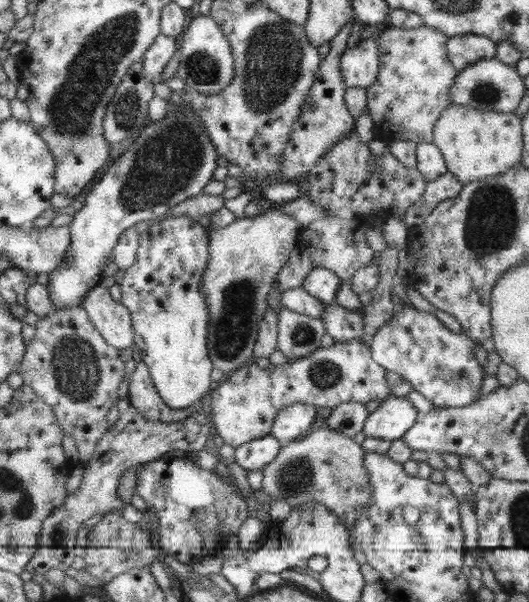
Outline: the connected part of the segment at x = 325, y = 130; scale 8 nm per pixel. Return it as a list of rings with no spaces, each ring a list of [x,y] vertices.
[[[347,22],[342,27],[339,33],[335,34],[330,39],[330,48],[328,54],[322,59],[321,65],[318,66],[317,77],[314,78],[314,83],[309,91],[311,95],[311,106],[307,106],[303,113],[299,115],[299,121],[294,125],[294,133],[291,134],[290,141],[287,142],[285,156],[283,156],[282,167],[275,176],[271,176],[271,181],[251,180],[242,177],[242,188],[247,192],[259,194],[264,188],[271,183],[280,181],[297,182],[299,178],[307,177],[311,170],[318,166],[322,161],[323,155],[327,155],[326,151],[334,146],[343,136],[353,134],[355,131],[355,123],[357,119],[353,118],[345,104],[345,86],[339,74],[338,61],[342,53],[345,51],[345,43],[347,37],[351,33],[353,23]]]

